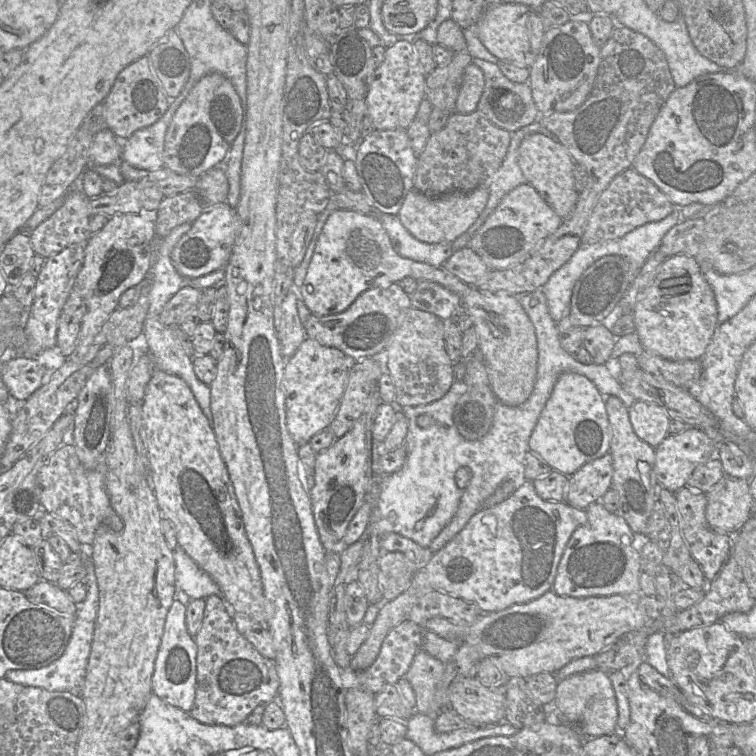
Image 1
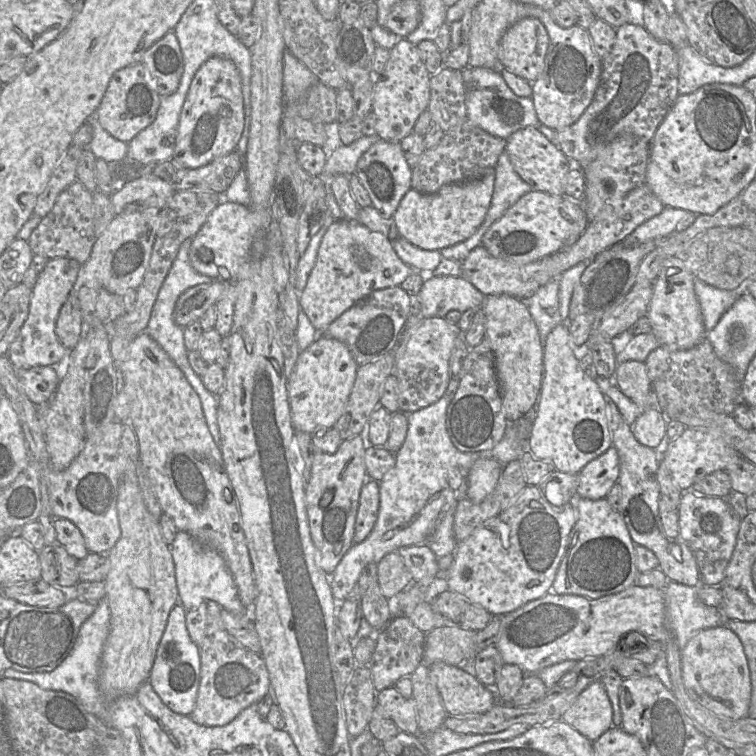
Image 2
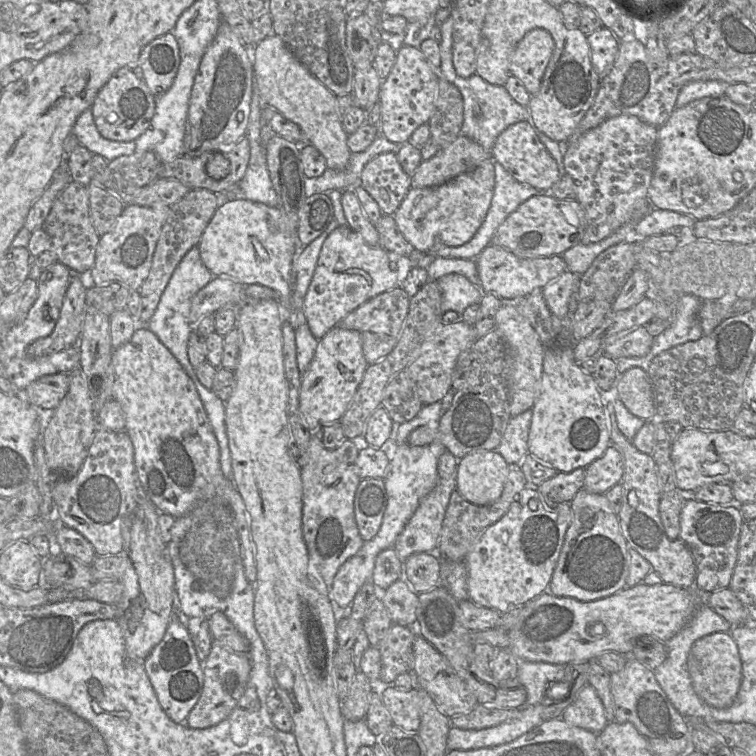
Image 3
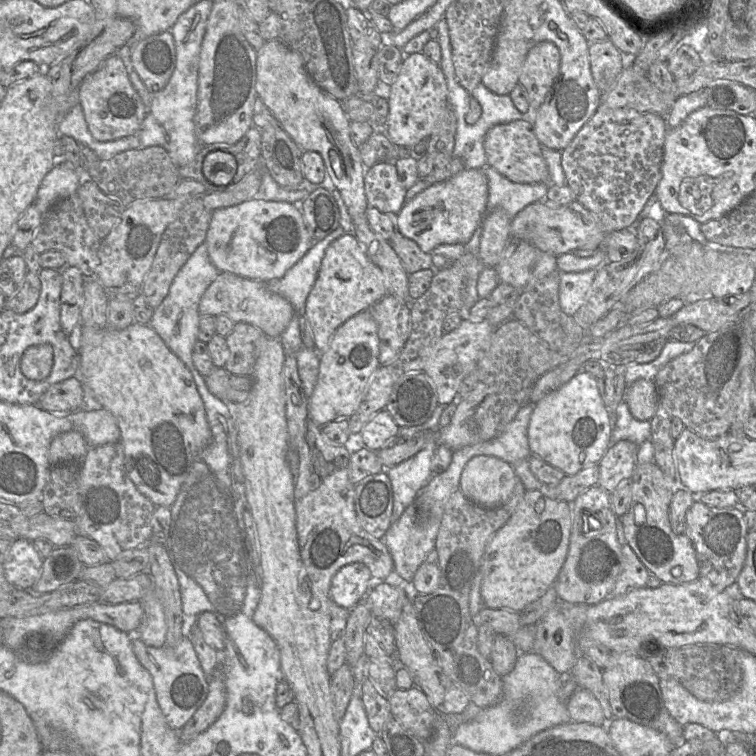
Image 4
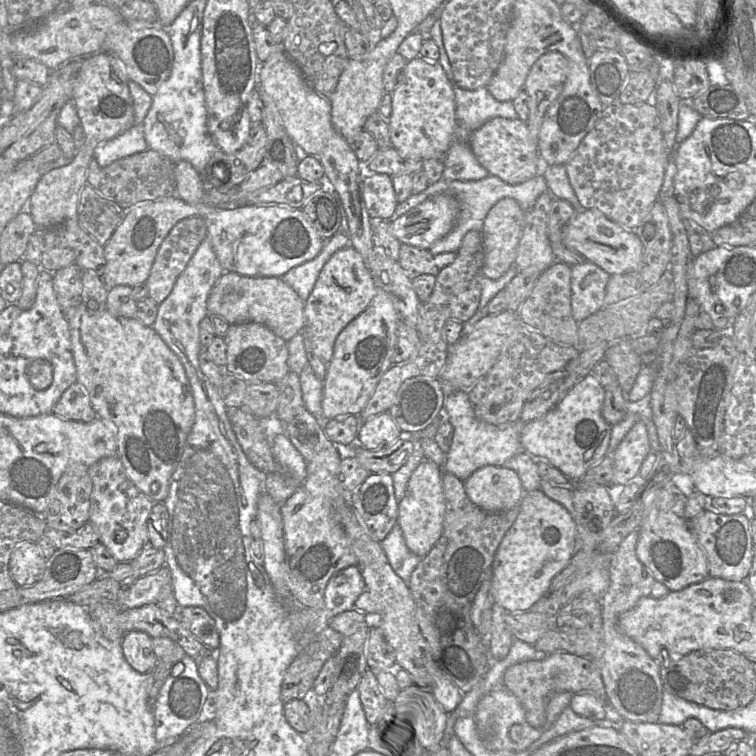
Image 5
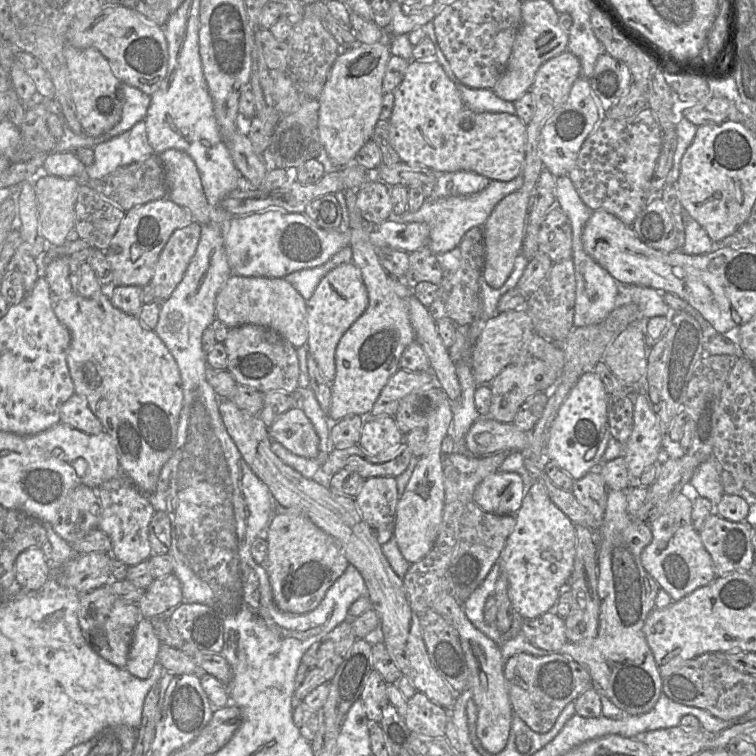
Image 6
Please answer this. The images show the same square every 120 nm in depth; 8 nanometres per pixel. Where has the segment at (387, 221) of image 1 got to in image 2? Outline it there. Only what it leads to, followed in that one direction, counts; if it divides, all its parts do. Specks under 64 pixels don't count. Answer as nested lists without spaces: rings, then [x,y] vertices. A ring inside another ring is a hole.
[[[401,236],[392,241],[392,246],[405,264],[420,273],[432,273],[442,259],[439,250],[419,248]]]

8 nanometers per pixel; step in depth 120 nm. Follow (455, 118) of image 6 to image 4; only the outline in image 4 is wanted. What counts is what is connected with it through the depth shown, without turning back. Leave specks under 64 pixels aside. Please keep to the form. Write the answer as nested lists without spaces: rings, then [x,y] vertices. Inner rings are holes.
[[[402,51],[402,66],[395,83],[390,86],[388,105],[385,132],[394,145],[411,149],[421,140],[429,138],[437,124],[443,119],[444,111],[448,107],[448,89],[440,66],[422,52],[408,55]],[[516,120],[506,124],[493,126],[485,135],[484,149],[487,164],[501,173],[509,180],[516,183],[548,182],[549,170],[542,154],[542,145],[535,135],[534,126],[526,120]]]

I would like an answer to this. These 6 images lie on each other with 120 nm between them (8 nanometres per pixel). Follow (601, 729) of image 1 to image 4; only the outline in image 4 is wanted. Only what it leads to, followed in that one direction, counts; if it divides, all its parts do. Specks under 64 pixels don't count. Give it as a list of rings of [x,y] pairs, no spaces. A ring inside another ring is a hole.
[[[580,688],[567,701],[567,709],[572,722],[590,723],[603,726],[604,712],[595,696],[588,690]]]

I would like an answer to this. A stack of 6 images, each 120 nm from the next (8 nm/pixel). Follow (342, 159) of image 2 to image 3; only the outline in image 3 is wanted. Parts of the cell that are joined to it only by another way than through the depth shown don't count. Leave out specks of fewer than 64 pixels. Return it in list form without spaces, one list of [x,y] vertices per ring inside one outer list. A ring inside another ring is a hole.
[[[383,135],[364,150],[351,153],[347,166],[343,170],[327,168],[319,177],[305,179],[305,195],[327,193],[331,190],[345,191],[360,184],[360,177],[365,165],[375,156],[384,152],[398,153],[402,144],[388,141]]]

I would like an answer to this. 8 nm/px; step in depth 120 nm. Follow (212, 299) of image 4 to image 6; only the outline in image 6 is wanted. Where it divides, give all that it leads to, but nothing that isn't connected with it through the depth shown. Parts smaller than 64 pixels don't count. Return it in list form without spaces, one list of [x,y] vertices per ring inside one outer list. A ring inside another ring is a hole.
[[[232,273],[216,296],[216,318],[228,328],[244,324],[262,325],[282,335],[295,348],[307,345],[307,301],[285,278],[248,277]]]

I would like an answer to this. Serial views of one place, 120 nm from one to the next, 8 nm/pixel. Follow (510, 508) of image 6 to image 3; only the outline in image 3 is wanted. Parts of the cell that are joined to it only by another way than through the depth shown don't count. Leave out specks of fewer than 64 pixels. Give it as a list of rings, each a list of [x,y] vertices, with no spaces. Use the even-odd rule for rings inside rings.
[[[478,450],[461,459],[455,472],[456,489],[478,506],[496,501],[503,490],[508,464],[496,450]]]

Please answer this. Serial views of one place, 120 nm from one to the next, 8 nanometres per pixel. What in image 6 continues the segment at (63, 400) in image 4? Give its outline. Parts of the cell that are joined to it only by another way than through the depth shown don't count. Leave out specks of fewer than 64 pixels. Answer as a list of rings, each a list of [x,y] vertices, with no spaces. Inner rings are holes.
[[[74,393],[61,407],[60,422],[88,435],[104,431],[100,420],[92,413],[86,400]]]

